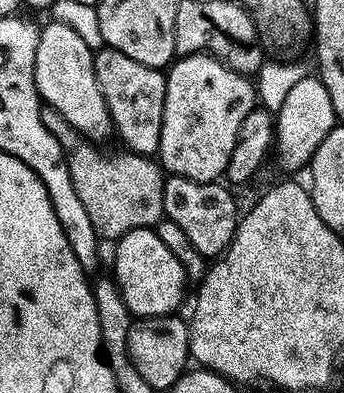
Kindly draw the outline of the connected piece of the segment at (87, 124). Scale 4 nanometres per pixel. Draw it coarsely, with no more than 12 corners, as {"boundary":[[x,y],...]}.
{"boundary":[[57,20],[38,39],[38,97],[98,142],[112,113],[96,52]]}

